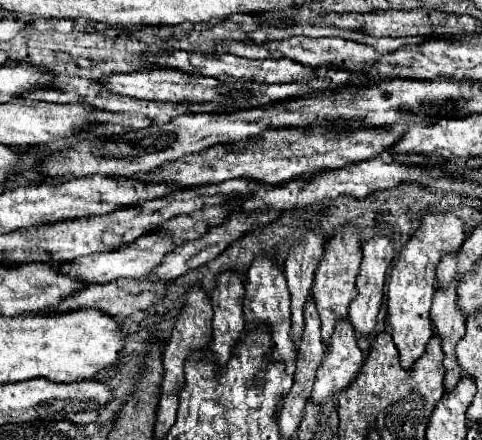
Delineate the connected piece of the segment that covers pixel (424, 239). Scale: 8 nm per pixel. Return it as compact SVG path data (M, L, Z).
M434 213L422 219L420 229L414 233L412 241L408 241L400 257L392 269L390 285L388 285L388 331L394 339L396 349L400 351L402 369L410 371L414 361L422 357L428 341L432 339L432 323L430 323L430 307L436 291L436 267L444 253L456 253L464 243L464 227L462 221L454 213Z

